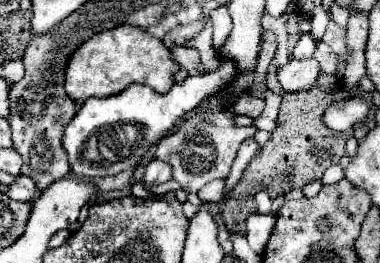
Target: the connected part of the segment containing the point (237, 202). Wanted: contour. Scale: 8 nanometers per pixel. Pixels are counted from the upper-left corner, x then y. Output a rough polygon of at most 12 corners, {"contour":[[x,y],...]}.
{"contour":[[322,74],[284,94],[278,126],[220,204],[228,228],[272,198],[320,180],[346,152],[322,114],[342,90]]}

